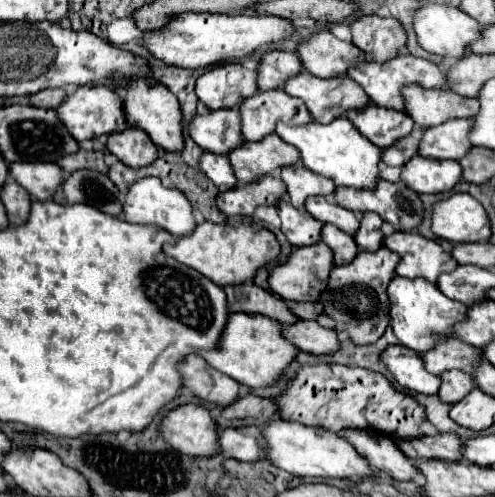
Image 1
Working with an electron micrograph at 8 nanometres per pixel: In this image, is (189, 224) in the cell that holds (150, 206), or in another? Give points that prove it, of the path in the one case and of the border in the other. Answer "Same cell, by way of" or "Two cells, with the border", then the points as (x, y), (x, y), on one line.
Same cell, by way of (155, 206)

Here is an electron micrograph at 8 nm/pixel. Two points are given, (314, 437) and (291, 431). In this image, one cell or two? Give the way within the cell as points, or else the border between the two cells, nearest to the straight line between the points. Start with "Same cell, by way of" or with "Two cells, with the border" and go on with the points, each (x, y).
Same cell, by way of (303, 435)

